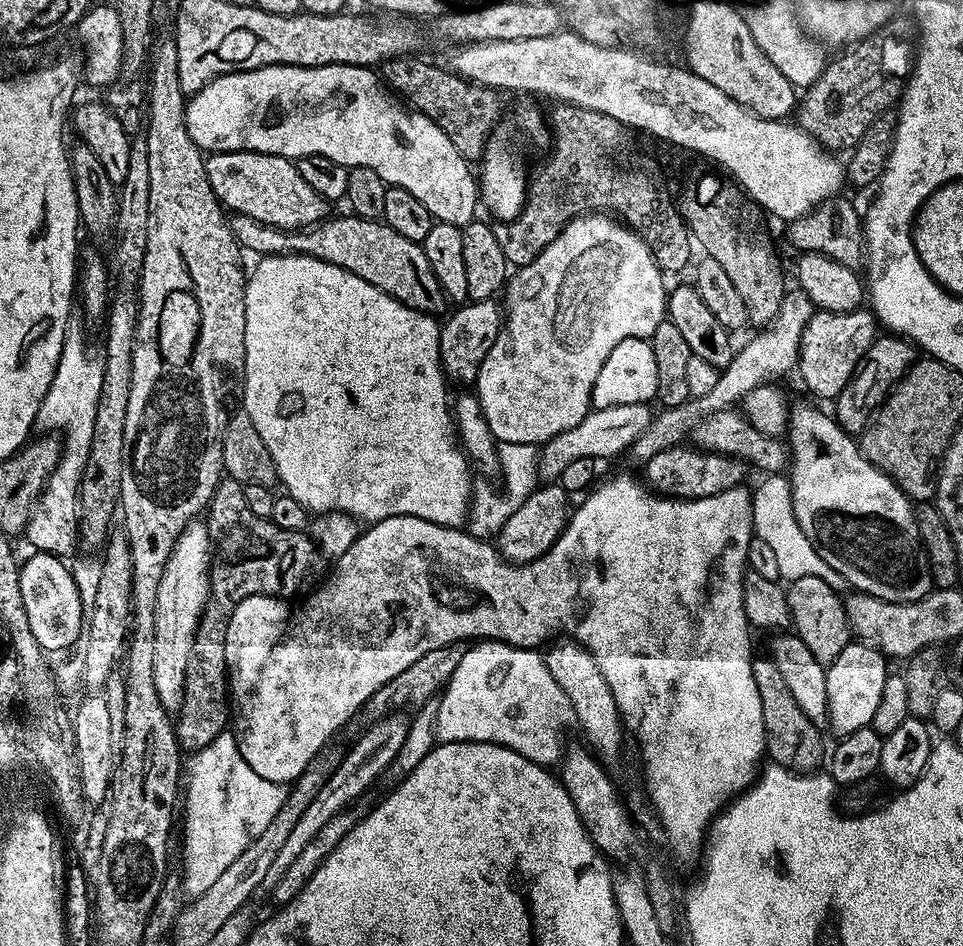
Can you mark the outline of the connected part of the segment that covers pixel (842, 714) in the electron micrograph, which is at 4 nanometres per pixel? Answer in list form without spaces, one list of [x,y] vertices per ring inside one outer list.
[[[854,642],[846,646],[846,650],[842,650],[838,662],[827,665],[826,691],[830,694],[828,728],[836,738],[858,734],[858,730],[872,727],[890,675],[887,663],[889,661],[884,653],[871,644]]]

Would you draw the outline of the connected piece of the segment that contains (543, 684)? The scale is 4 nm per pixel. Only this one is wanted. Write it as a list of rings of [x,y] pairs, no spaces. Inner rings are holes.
[[[480,642],[470,648],[457,672],[447,683],[439,706],[436,727],[443,743],[497,744],[522,754],[530,762],[540,764],[546,769],[563,761],[566,755],[564,735],[567,734],[568,727],[573,727],[576,719],[570,698],[566,698],[562,686],[554,682],[554,674],[550,674],[547,659],[540,652],[514,648],[511,644],[499,642]]]

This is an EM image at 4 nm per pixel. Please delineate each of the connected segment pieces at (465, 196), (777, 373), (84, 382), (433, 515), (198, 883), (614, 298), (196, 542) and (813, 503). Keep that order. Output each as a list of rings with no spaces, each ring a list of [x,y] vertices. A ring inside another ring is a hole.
[[[266,67],[260,68],[256,72],[250,72],[245,75],[242,72],[235,72],[229,76],[220,76],[213,80],[212,83],[205,86],[201,92],[195,93],[187,101],[188,113],[186,114],[186,122],[190,130],[190,138],[194,138],[194,142],[199,146],[201,152],[205,154],[215,154],[217,152],[256,152],[262,153],[264,156],[276,156],[284,159],[299,160],[310,156],[320,156],[336,162],[338,165],[351,170],[353,168],[368,168],[378,172],[380,178],[389,187],[409,190],[414,198],[422,202],[426,206],[426,210],[430,210],[433,221],[442,224],[453,224],[459,228],[467,228],[469,224],[477,219],[476,207],[479,209],[482,204],[482,193],[478,187],[477,177],[468,173],[470,168],[469,161],[458,152],[458,148],[454,146],[450,138],[446,137],[445,132],[433,122],[432,119],[426,118],[420,112],[417,112],[405,106],[384,84],[381,77],[371,69],[360,67],[320,67],[320,68],[300,68],[300,67]],[[248,80],[252,83],[252,96],[256,101],[252,105],[244,104],[247,98]],[[252,120],[252,140],[248,136],[244,136],[244,124],[250,123]]]
[[[789,289],[784,295],[778,318],[764,331],[757,333],[756,335],[758,336],[750,341],[743,350],[741,347],[735,353],[732,364],[730,364],[726,371],[721,373],[718,385],[714,388],[713,393],[706,394],[706,397],[700,399],[693,397],[680,407],[663,409],[661,411],[662,414],[660,415],[659,413],[653,419],[652,427],[631,445],[628,451],[629,458],[632,458],[638,468],[643,468],[655,455],[662,454],[665,450],[681,447],[687,441],[685,439],[687,437],[689,439],[707,419],[711,419],[721,412],[737,407],[750,392],[754,392],[757,388],[777,383],[778,381],[776,380],[788,375],[791,371],[793,373],[799,367],[802,334],[805,333],[805,328],[815,313],[816,307],[813,301],[802,289]]]
[[[77,326],[69,327],[68,337],[58,362],[50,394],[46,394],[43,406],[36,419],[35,431],[40,434],[61,434],[64,457],[50,478],[43,496],[40,497],[38,510],[33,511],[28,522],[26,540],[33,544],[40,554],[69,558],[78,552],[78,501],[80,484],[90,458],[91,443],[94,442],[95,419],[98,416],[99,399],[102,398],[104,365],[92,357],[88,340]]]
[[[295,254],[269,256],[259,263],[256,273],[251,273],[246,294],[246,302],[250,305],[250,339],[244,363],[248,372],[248,389],[244,392],[243,403],[273,456],[283,491],[312,514],[344,512],[360,522],[379,522],[403,514],[434,522],[438,526],[460,528],[470,516],[474,483],[468,477],[470,464],[465,453],[458,450],[456,444],[452,445],[454,420],[450,415],[450,400],[448,404],[450,384],[444,374],[444,365],[440,362],[441,325],[433,317],[407,308],[382,290],[370,286],[370,282],[362,282],[362,278],[354,273],[333,264]]]
[[[217,742],[211,744],[206,750],[195,753],[191,757],[192,765],[187,765],[186,768],[186,795],[182,800],[182,808],[184,804],[184,880],[182,879],[182,892],[185,897],[197,898],[200,897],[209,890],[210,886],[214,885],[214,882],[221,878],[222,874],[226,873],[226,870],[230,869],[230,866],[242,857],[242,854],[246,849],[255,842],[260,835],[264,834],[268,824],[274,821],[274,818],[278,817],[278,812],[282,810],[282,806],[285,802],[286,788],[285,785],[277,784],[272,788],[274,782],[266,782],[265,780],[256,780],[258,774],[252,776],[254,770],[250,770],[250,766],[244,768],[244,764],[240,764],[240,757],[243,754],[240,752],[240,747],[234,742]],[[236,780],[244,780],[244,784],[248,784],[248,788],[252,788],[252,792],[244,792],[244,800],[248,800],[248,804],[240,804],[240,808],[236,808]]]
[[[589,214],[586,216],[579,216],[576,220],[570,222],[570,226],[566,226],[566,230],[562,230],[562,234],[555,240],[549,248],[547,248],[530,266],[519,269],[514,276],[514,284],[516,280],[516,304],[512,304],[506,308],[506,331],[498,338],[498,342],[494,342],[494,350],[490,350],[490,354],[486,354],[486,362],[482,366],[482,374],[476,379],[474,385],[474,392],[479,397],[481,408],[484,411],[486,422],[489,423],[490,430],[493,432],[493,437],[500,444],[535,444],[543,446],[551,442],[552,439],[558,438],[559,435],[565,432],[574,430],[580,423],[592,412],[592,395],[594,394],[594,386],[598,382],[598,374],[602,374],[602,366],[606,366],[606,358],[610,358],[610,354],[614,354],[614,350],[618,350],[618,346],[622,346],[622,342],[627,340],[647,340],[651,341],[652,336],[658,330],[658,326],[666,323],[666,313],[668,311],[669,289],[664,289],[664,280],[666,280],[665,273],[661,272],[654,254],[646,246],[646,242],[642,242],[642,238],[636,233],[631,232],[627,224],[621,222],[619,219],[613,218],[608,214]]]
[[[193,522],[185,527],[184,533],[176,542],[176,548],[164,568],[164,577],[160,579],[158,602],[156,603],[156,641],[154,642],[154,686],[158,688],[158,698],[164,711],[169,714],[179,713],[184,705],[184,687],[188,677],[188,666],[194,652],[194,642],[200,629],[200,620],[208,605],[212,593],[212,566],[214,549],[208,533],[207,523]]]
[[[800,404],[791,409],[790,419],[788,421],[788,431],[786,433],[787,443],[790,445],[790,479],[792,481],[792,501],[794,502],[794,514],[798,518],[798,526],[802,526],[802,534],[810,538],[814,550],[818,550],[818,558],[826,562],[842,578],[846,578],[849,589],[857,593],[873,596],[882,602],[894,602],[895,604],[913,604],[919,600],[924,600],[934,591],[932,582],[932,571],[928,565],[928,555],[924,552],[924,544],[918,534],[916,525],[916,510],[913,501],[909,500],[907,494],[897,486],[886,474],[879,472],[863,452],[860,451],[859,443],[855,439],[851,440],[830,417],[824,412],[819,412],[816,408],[811,408],[808,404]]]

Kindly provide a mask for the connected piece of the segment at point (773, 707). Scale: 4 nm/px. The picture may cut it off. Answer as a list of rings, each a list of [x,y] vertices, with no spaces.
[[[771,658],[764,660],[755,659],[754,682],[758,684],[758,694],[762,696],[762,718],[766,726],[766,738],[768,739],[767,755],[771,763],[778,768],[784,768],[787,772],[795,772],[797,776],[811,776],[819,773],[820,768],[826,764],[826,748],[824,752],[825,733],[806,714],[802,714],[802,708],[794,702],[794,696],[786,687],[778,666]]]

